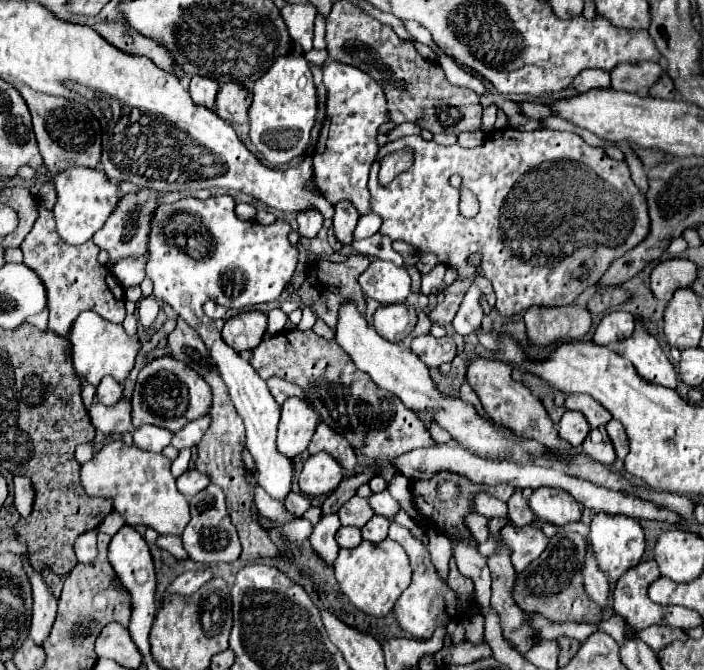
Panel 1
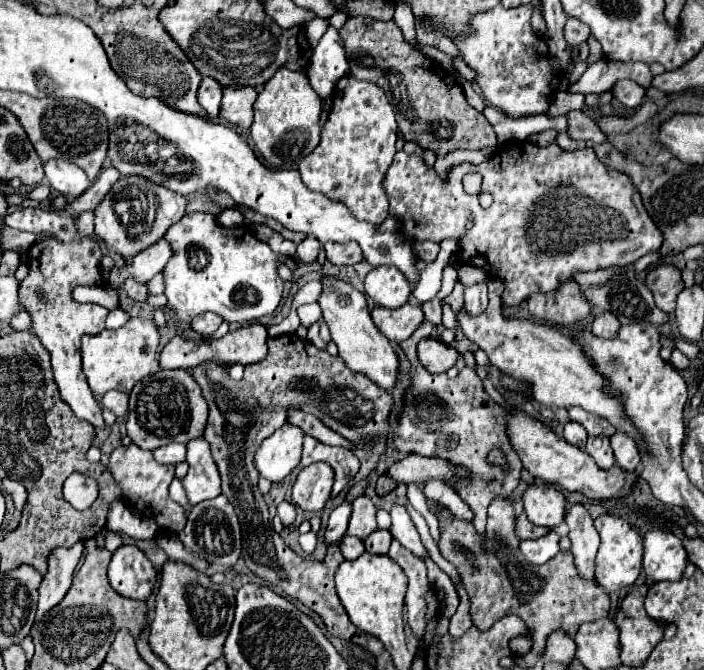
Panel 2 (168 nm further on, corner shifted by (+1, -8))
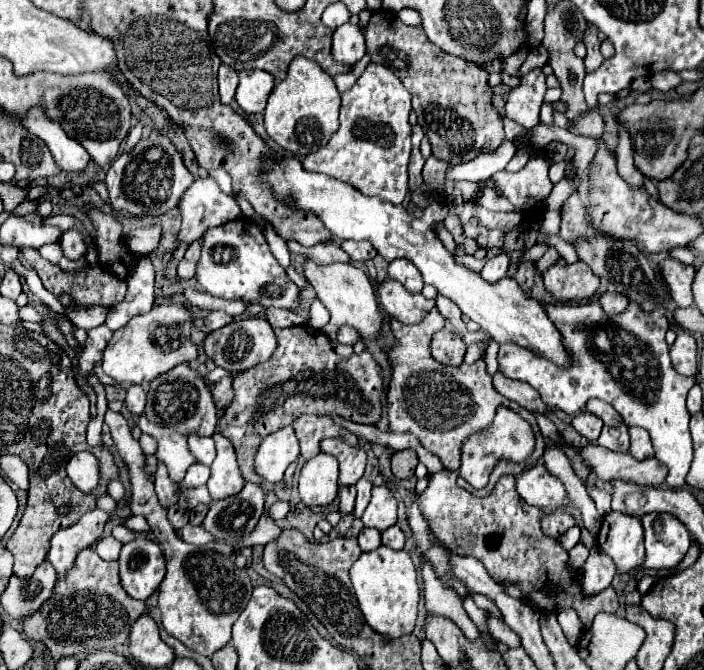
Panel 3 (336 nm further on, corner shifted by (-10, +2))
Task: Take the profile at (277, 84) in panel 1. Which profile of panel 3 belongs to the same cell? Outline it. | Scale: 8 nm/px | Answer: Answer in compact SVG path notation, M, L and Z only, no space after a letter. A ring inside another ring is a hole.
M294 57L286 79L276 83L268 97L268 105L264 109L264 127L282 149L294 153L296 157L306 157L308 153L324 147L336 133L338 109L340 95L336 91L334 79L314 61L306 57Z

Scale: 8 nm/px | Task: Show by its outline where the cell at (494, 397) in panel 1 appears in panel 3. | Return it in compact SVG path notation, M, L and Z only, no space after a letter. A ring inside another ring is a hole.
M596 443L578 451L588 471L602 481L632 481L638 485L660 485L668 469L656 459L638 461L630 453L614 453Z

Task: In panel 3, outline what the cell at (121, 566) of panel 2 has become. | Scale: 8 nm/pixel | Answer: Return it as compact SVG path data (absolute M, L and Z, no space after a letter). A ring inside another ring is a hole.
M152 539L124 543L120 551L120 583L134 599L148 599L164 579L164 555Z

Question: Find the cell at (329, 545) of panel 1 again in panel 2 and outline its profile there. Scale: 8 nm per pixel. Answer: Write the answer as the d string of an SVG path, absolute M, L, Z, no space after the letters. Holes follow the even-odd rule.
M343 501L337 509L333 509L329 523L327 523L327 529L325 529L325 541L327 543L339 541L347 533L349 517L351 517L351 501Z

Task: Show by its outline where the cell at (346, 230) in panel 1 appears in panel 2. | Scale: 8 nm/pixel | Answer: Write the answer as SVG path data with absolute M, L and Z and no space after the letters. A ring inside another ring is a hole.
M327 243L325 255L333 265L355 265L363 259L361 249L357 243Z

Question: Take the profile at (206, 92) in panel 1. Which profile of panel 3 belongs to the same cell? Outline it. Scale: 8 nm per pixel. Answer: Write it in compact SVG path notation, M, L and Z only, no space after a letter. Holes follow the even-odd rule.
M222 65L218 71L218 85L220 85L220 101L224 105L230 105L234 101L234 93L238 87L238 73L232 67Z

